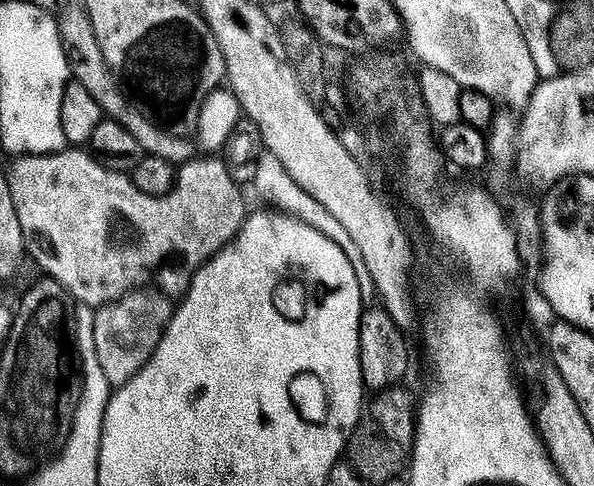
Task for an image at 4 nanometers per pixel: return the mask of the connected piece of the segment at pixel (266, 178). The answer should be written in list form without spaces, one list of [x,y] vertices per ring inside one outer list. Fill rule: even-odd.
[[[265,154],[264,160],[258,165],[254,190],[268,202],[265,204],[271,205],[275,210],[282,211],[286,215],[292,215],[298,221],[302,221],[314,229],[318,229],[318,233],[322,233],[322,237],[330,237],[330,241],[334,241],[334,245],[338,245],[338,249],[342,249],[342,253],[346,253],[346,258],[349,259],[350,266],[354,269],[354,277],[358,277],[361,304],[372,305],[377,302],[378,296],[374,289],[374,281],[370,278],[370,272],[363,261],[362,253],[356,248],[348,230],[323,205],[314,201],[314,197],[310,197],[310,193],[298,189],[298,184],[292,180],[290,173],[286,173],[286,169],[282,169],[282,161],[278,161],[278,157]]]

